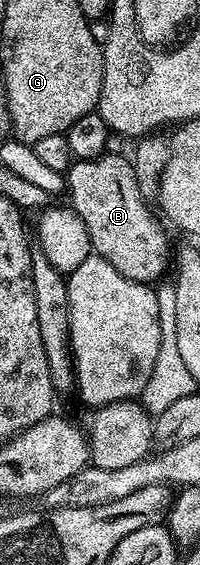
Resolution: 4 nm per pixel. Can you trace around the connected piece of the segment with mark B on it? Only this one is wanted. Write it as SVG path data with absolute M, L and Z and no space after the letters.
M106 153L90 162L75 162L64 183L68 195L70 191L69 206L87 226L93 254L108 261L116 273L132 283L154 285L169 267L171 270L172 251L170 255L166 231L158 224L159 216L150 212L147 196L138 188L133 162L127 156Z

